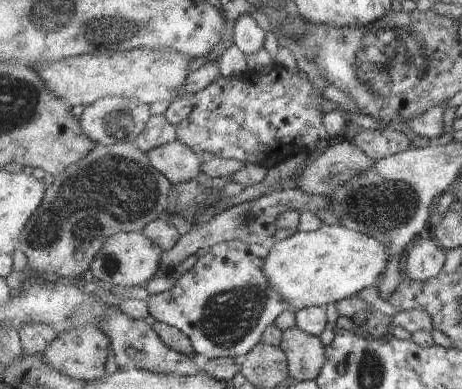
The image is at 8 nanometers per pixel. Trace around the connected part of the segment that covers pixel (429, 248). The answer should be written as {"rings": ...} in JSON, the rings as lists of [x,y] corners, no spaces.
{"rings":[[[420,236],[410,244],[407,252],[405,274],[414,281],[425,282],[439,276],[446,264],[444,248],[436,246],[433,238]]]}

